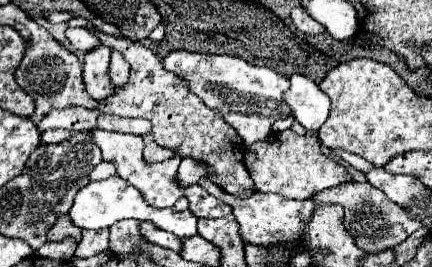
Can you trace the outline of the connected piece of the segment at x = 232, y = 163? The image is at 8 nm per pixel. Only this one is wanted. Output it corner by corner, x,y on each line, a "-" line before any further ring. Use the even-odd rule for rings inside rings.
72,18
67,24
71,28
87,28
103,44
119,50
131,64
131,74
129,74
127,84
115,86
113,92
105,100
101,100
95,110
85,110
85,108
53,110
37,124
39,134
49,128
67,128
71,132
93,130
97,126
99,114
115,114
115,116
123,116
123,118
139,116
153,124
153,130
151,130
153,140
161,148
175,150
179,158
189,156
189,158
195,158
195,160
211,166
207,170
207,178
213,180
217,186
221,186
227,194
231,194
235,198
249,198
255,192
255,184
243,162
245,144
239,138
239,134
235,132
235,128
225,122
221,112
207,108
195,94
191,94
191,90
183,78
165,70
161,60
157,58
157,54
151,48
141,46
141,42
133,42
129,38
115,38
105,32
99,32
95,26
85,22
85,18

